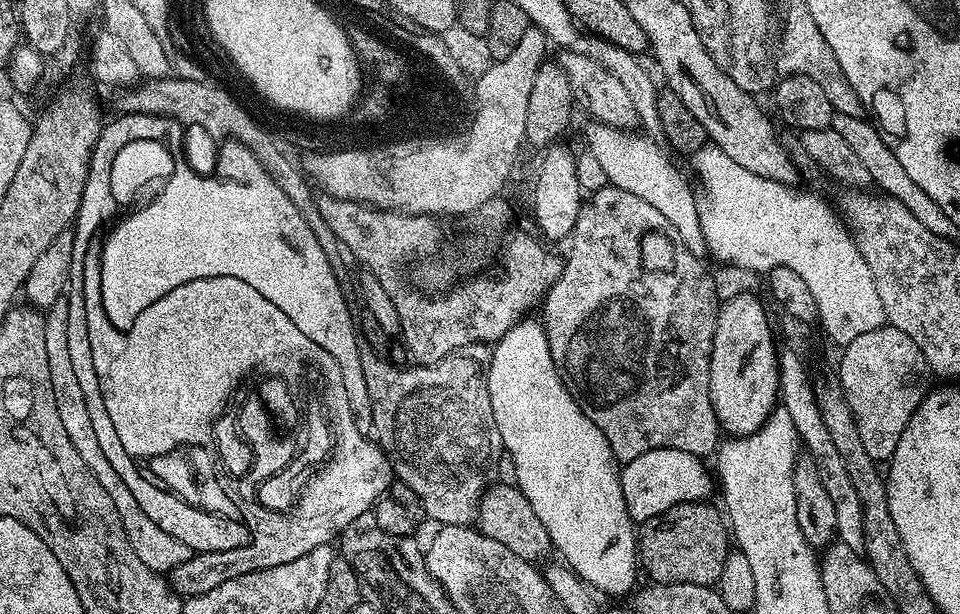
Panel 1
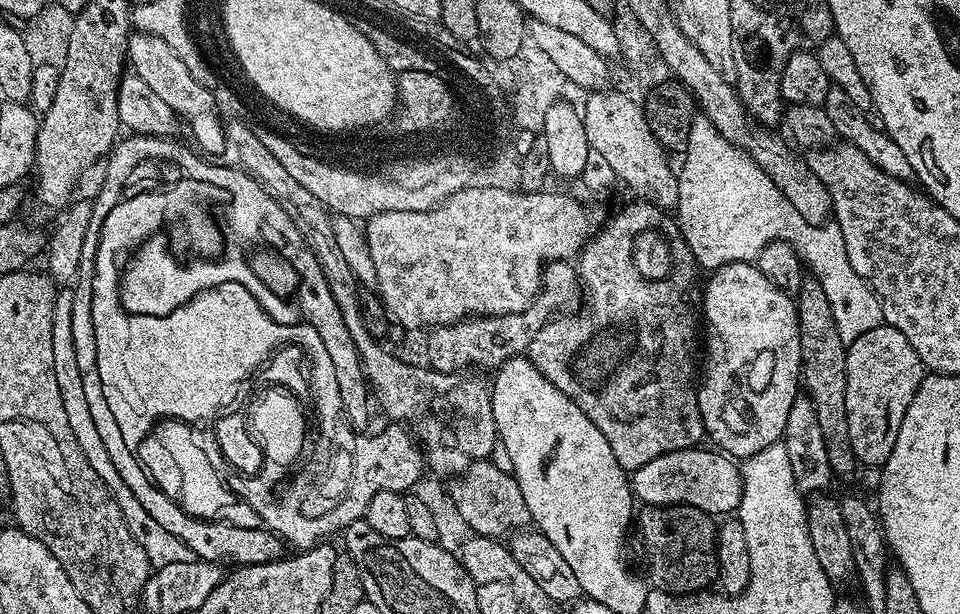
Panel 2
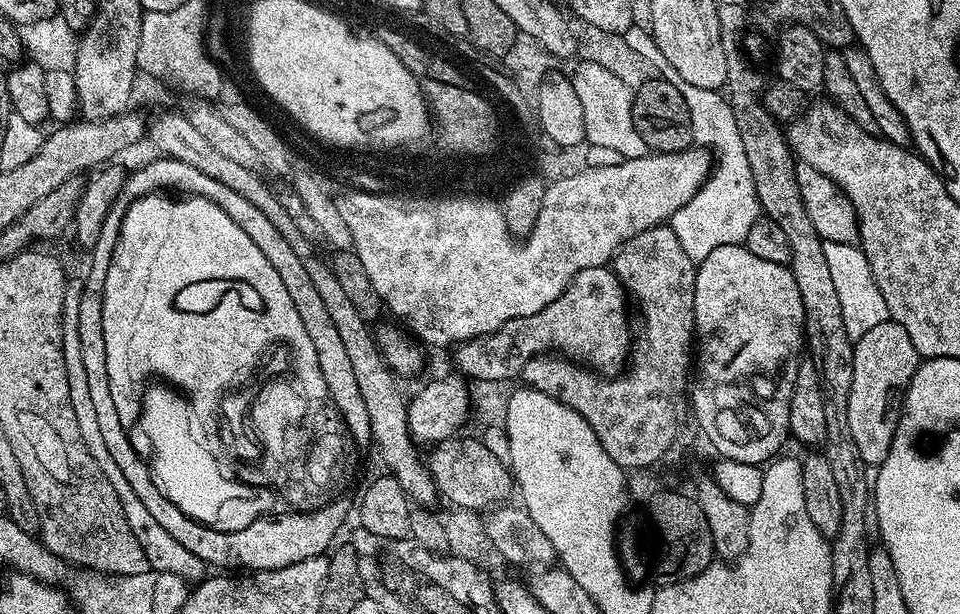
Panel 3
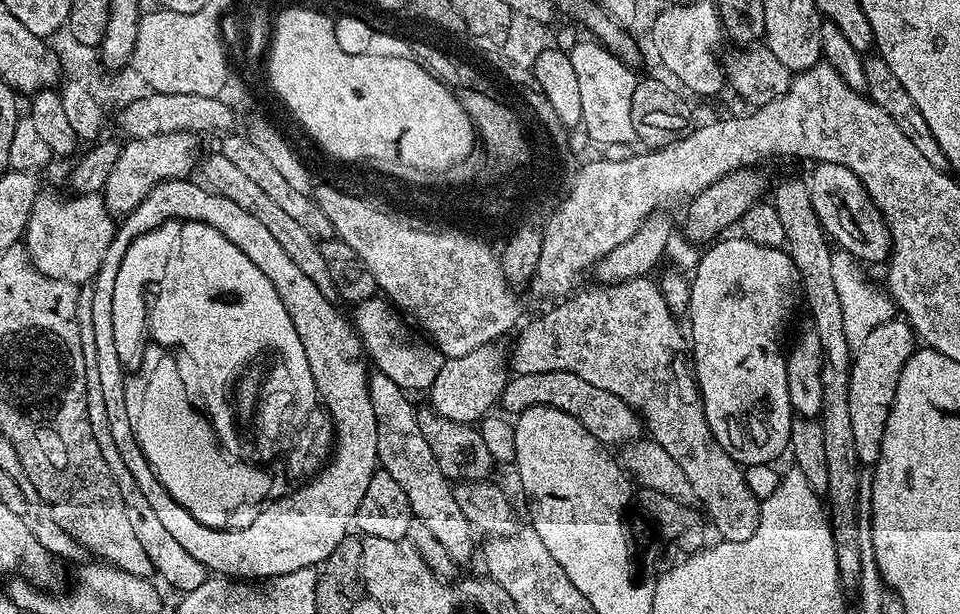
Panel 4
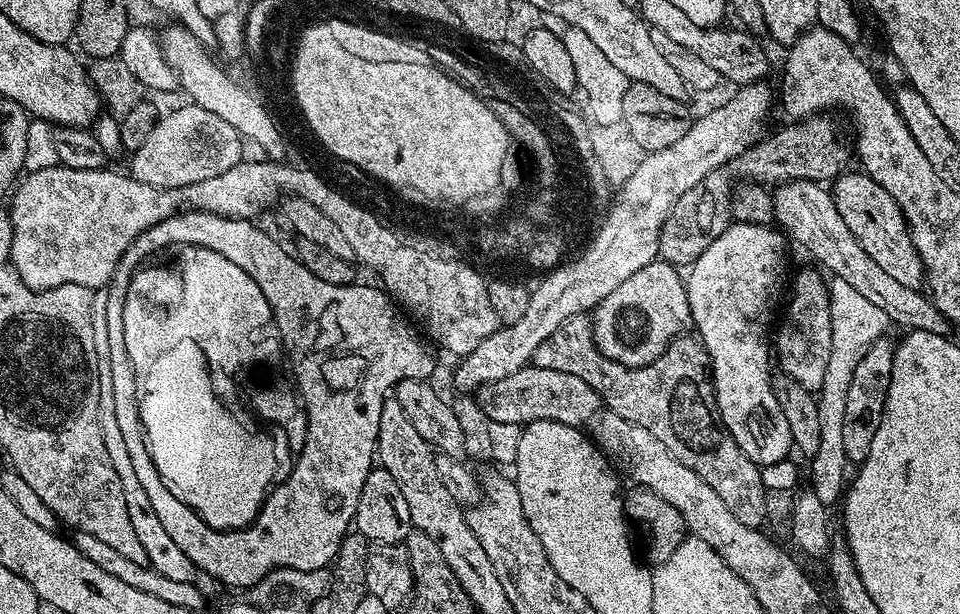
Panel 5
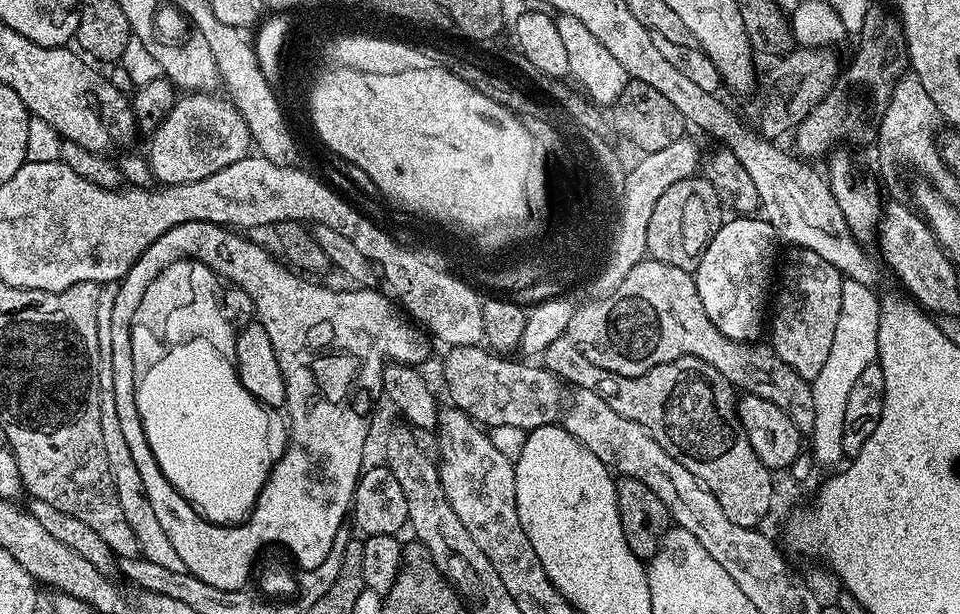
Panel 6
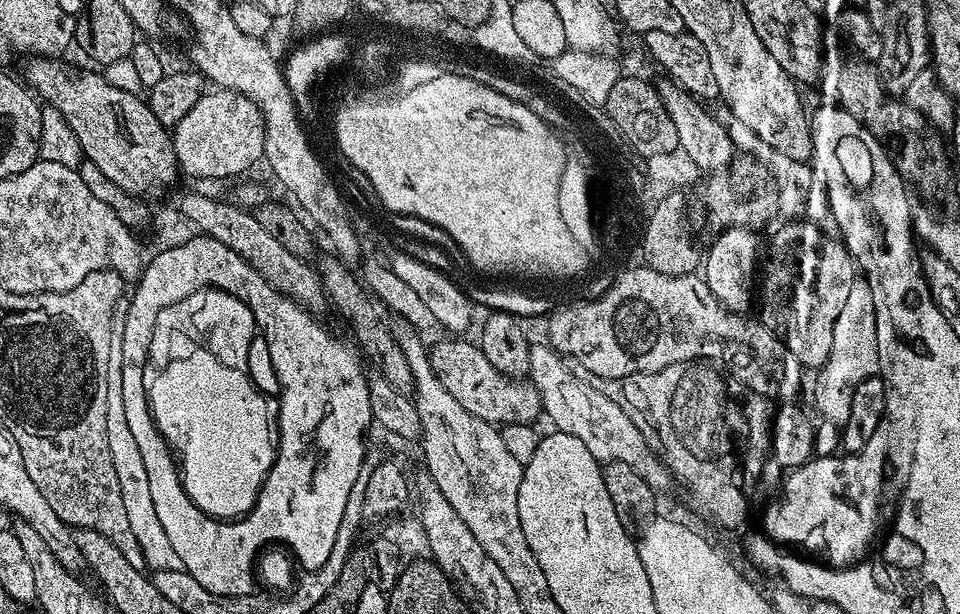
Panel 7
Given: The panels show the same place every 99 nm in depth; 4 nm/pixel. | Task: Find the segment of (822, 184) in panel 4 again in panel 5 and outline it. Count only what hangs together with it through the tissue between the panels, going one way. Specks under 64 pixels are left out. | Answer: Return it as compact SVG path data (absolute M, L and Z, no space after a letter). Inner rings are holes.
M852 171L837 176L830 188L838 214L842 214L842 222L850 226L850 234L858 238L858 246L862 246L862 250L866 250L866 254L870 254L870 258L874 258L874 262L886 270L886 274L902 282L902 286L920 288L925 283L924 263L914 246L898 202L894 202L894 198L890 198L890 194L886 194L886 190L882 190L882 186L878 186L878 182L874 182L867 172Z

